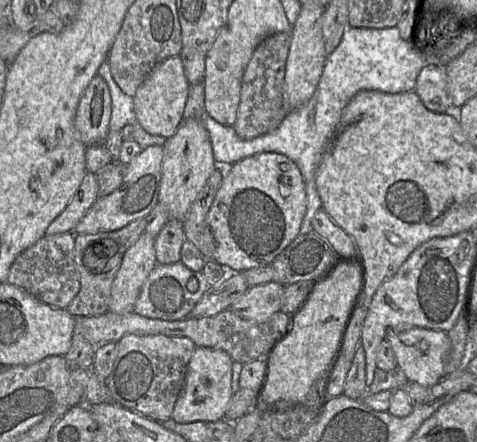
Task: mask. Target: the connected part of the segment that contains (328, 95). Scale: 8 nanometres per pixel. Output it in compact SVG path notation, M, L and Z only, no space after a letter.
M347 26L337 48L327 56L314 94L304 105L292 110L274 131L250 140L241 139L232 126L225 126L207 112L201 122L209 133L216 163L234 164L247 157L274 152L283 154L299 168L307 195L307 208L300 227L300 234L313 231L311 221L322 202L316 187L316 172L324 153L329 149L339 124L343 109L360 91L373 90L383 93L414 91L421 69L430 60L430 49L423 39L402 39L399 29L364 28Z

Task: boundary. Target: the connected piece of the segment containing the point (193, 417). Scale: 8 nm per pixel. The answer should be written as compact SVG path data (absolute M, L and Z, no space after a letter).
M196 347L189 361L184 386L175 403L171 419L180 424L214 422L224 419L233 396L231 356L218 349Z

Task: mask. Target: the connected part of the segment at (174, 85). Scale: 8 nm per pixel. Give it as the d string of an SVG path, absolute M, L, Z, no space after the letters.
M173 56L157 64L133 96L134 112L138 123L151 135L171 138L183 121L190 84L184 73L182 60Z

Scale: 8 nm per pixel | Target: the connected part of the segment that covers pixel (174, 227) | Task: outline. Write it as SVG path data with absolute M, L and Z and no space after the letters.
M169 219L155 238L156 264L169 265L181 261L185 240L183 222Z

